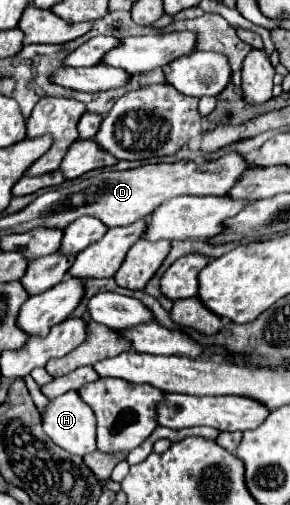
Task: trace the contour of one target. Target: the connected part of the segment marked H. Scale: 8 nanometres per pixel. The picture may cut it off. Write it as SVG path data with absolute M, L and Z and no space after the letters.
M76 391L52 399L42 425L44 433L70 455L84 457L96 449L96 417Z

